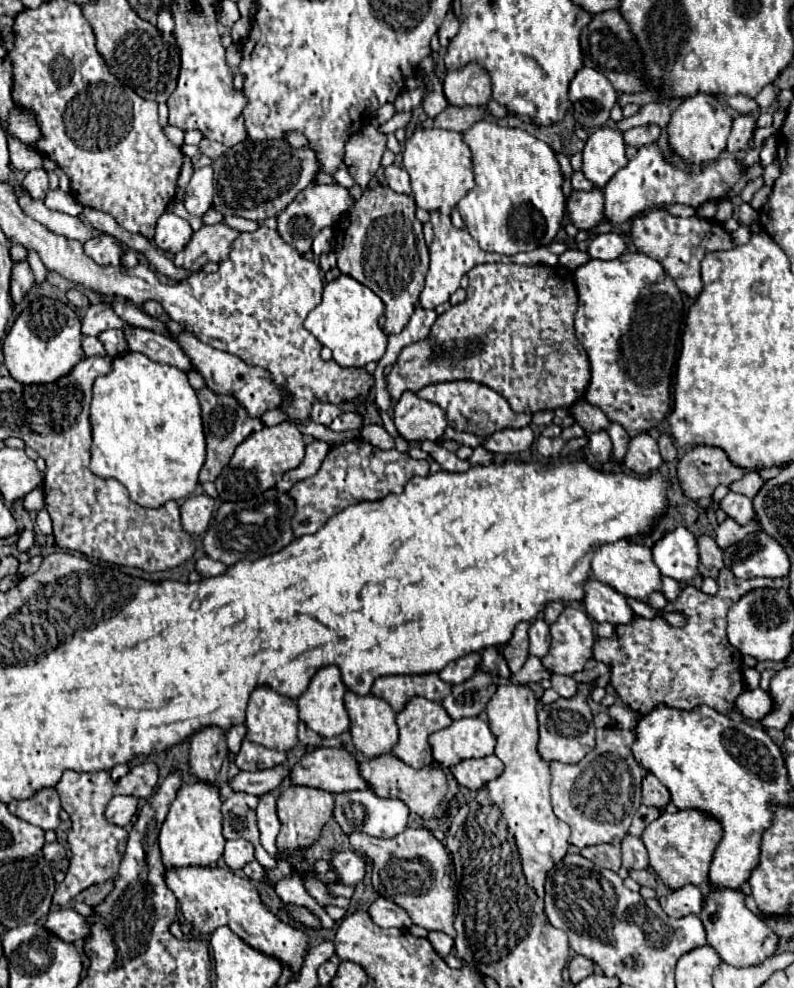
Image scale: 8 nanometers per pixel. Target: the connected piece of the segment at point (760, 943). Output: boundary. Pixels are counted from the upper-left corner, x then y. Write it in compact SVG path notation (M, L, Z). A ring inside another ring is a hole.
M707 885L707 895L703 895L701 921L707 931L707 943L719 953L719 957L733 967L749 967L765 961L773 955L777 947L777 935L745 905L745 895L729 887Z

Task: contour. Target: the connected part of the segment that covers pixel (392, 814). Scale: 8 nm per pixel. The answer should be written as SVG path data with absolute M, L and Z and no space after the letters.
M371 789L369 791L347 791L347 793L335 795L335 819L347 835L353 831L363 831L373 837L389 839L389 837L399 835L407 827L407 817L409 817L409 809L403 801L377 797Z

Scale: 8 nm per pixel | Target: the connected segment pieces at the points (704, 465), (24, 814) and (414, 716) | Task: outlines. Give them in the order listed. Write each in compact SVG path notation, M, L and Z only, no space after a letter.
M695 447L677 467L681 485L693 499L711 497L717 485L731 485L747 473L751 473L751 469L733 465L719 447Z
M53 787L39 789L33 797L23 799L23 801L11 801L7 807L13 815L17 815L19 819L23 819L31 825L41 827L43 831L57 829L57 825L61 823L61 819L59 819L61 803L59 803L59 795Z
M413 697L407 707L397 715L399 727L399 743L393 747L393 755L399 757L403 763L421 769L433 763L429 735L447 727L451 717L439 703L427 701L423 697Z

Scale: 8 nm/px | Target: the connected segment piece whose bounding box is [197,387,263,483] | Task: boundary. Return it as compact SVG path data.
M203 387L197 391L199 403L201 403L201 419L203 419L203 429L205 429L205 439L207 439L207 459L201 469L199 481L215 481L221 469L229 463L229 459L235 453L235 447L241 445L253 431L263 429L263 421L259 417L251 417L245 407L233 397L233 395L217 395L211 389Z

